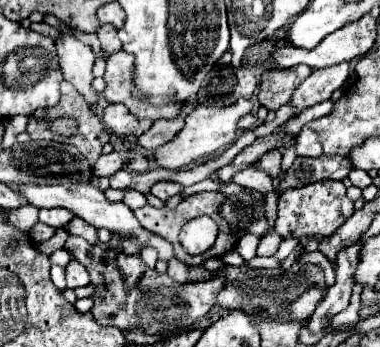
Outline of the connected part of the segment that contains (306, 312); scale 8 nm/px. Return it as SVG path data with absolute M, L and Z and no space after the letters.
M312 287L312 289L308 289L302 297L298 297L294 303L292 303L292 317L294 319L308 319L310 315L312 315L312 311L314 311L314 307L320 303L320 299L324 297L324 291L320 291L320 289L316 289L316 287Z

